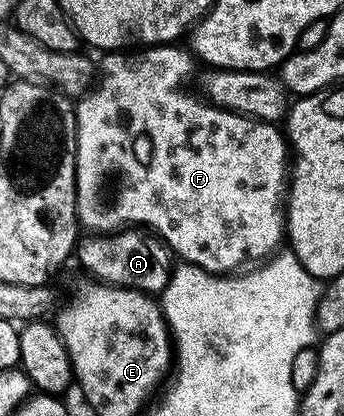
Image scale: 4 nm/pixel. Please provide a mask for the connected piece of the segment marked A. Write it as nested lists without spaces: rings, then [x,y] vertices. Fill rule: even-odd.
[[[128,227],[110,235],[87,235],[78,242],[77,261],[92,273],[96,282],[120,285],[123,289],[140,289],[142,293],[162,294],[169,283],[173,254],[154,232]]]

